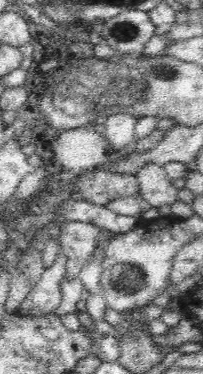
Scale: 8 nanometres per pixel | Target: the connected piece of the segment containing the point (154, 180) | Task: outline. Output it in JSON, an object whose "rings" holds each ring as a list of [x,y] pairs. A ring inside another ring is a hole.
{"rings":[[[146,164],[135,174],[140,183],[140,194],[155,209],[172,206],[178,200],[178,188],[170,183],[165,168],[157,164]]]}

